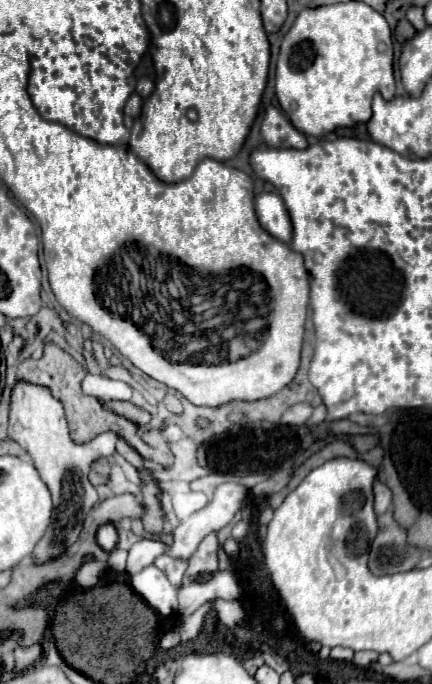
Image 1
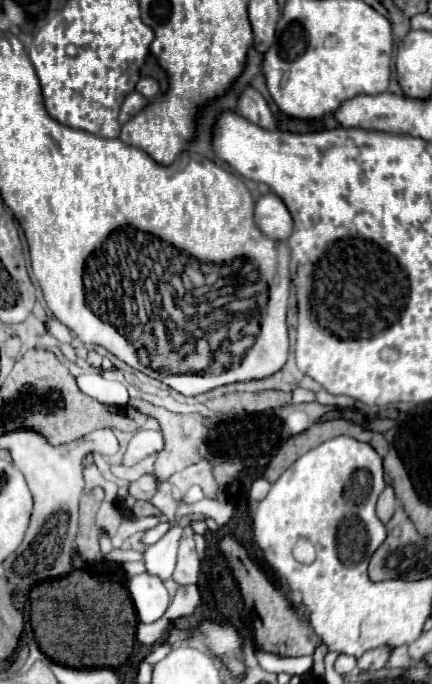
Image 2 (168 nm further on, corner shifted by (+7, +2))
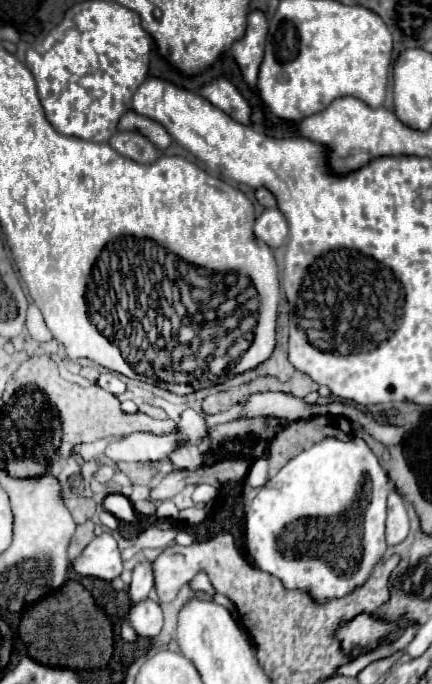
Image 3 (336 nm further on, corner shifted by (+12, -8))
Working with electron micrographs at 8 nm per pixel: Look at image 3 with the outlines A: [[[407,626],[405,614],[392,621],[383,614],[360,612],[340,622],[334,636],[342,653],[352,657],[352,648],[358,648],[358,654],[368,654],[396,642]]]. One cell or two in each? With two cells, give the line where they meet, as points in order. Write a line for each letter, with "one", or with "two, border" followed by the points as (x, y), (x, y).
A: one

